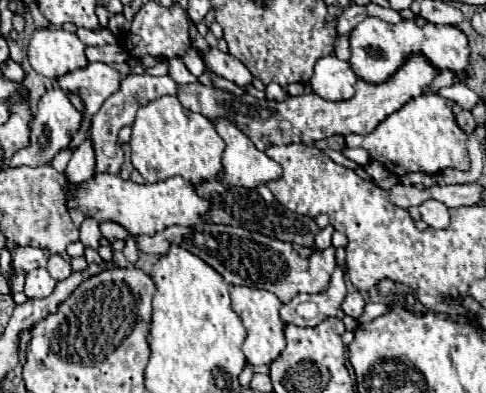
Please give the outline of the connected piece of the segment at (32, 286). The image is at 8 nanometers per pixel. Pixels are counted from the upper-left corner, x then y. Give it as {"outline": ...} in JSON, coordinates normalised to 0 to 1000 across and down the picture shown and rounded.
{"outline":[[[68,684],[56,695],[56,715],[51,715],[51,751],[60,761],[88,761],[101,756],[113,735],[113,710],[105,710],[105,700],[97,695],[97,684]]]}

